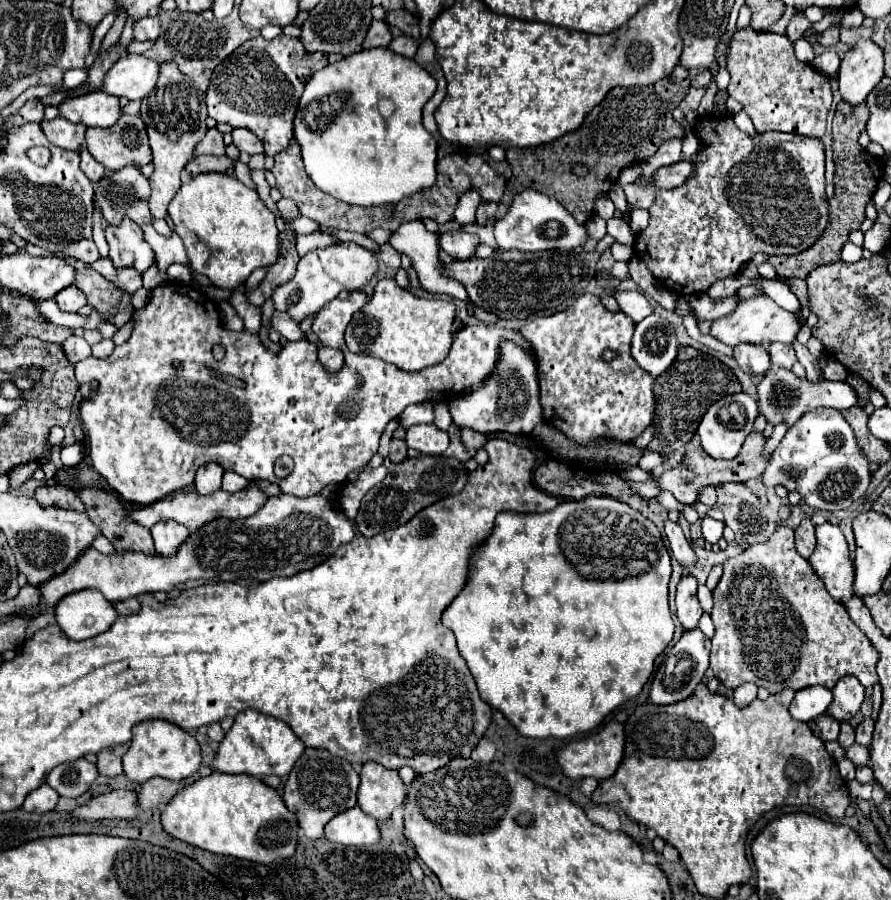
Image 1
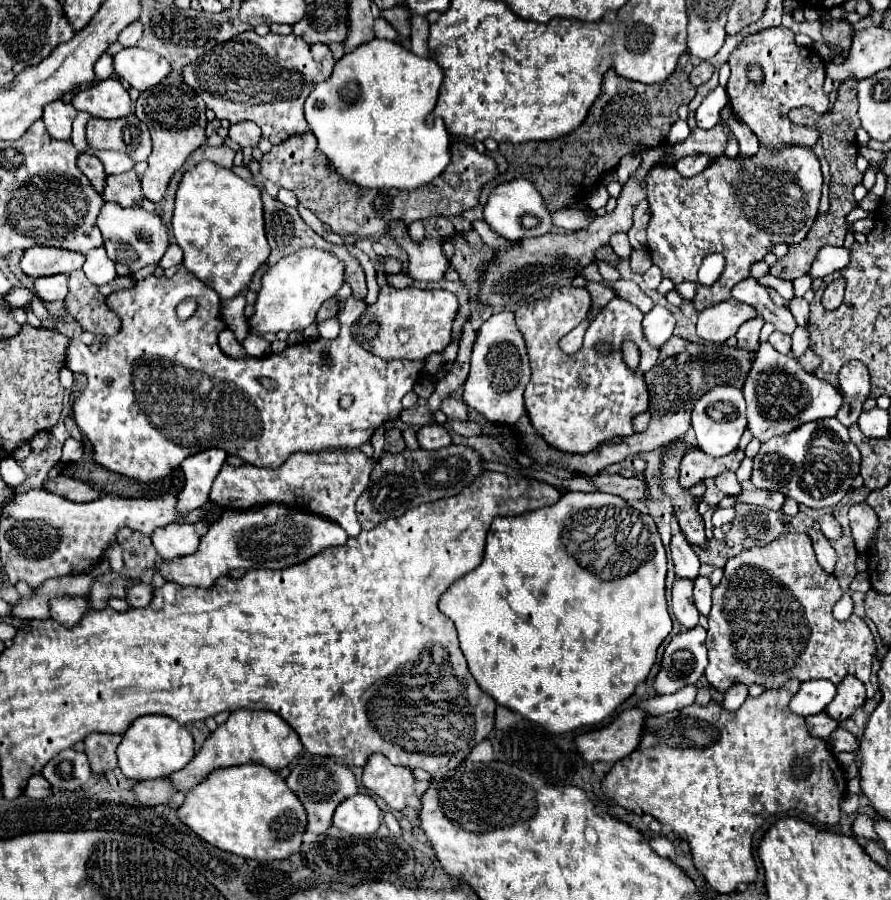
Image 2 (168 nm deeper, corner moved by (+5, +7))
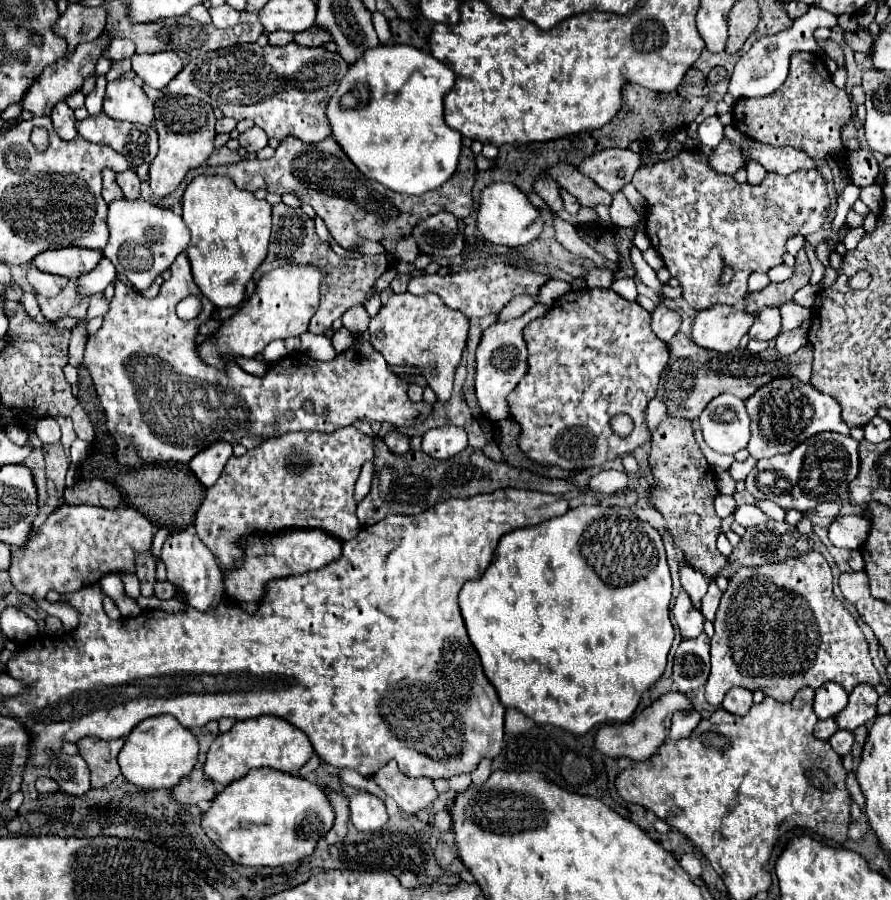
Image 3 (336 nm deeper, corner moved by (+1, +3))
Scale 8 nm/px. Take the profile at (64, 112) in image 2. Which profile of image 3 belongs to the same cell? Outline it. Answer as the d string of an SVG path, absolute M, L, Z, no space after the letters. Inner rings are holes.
M57 103L57 105L53 107L51 121L53 121L55 133L57 133L61 139L71 141L71 139L77 137L77 131L75 131L75 117L73 117L73 111L69 109L67 103Z

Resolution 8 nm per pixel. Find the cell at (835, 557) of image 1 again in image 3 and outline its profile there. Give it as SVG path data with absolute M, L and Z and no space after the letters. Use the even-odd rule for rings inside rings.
M849 515L849 517L837 517L829 525L829 541L835 547L845 549L861 549L865 539L869 535L869 519L861 515Z

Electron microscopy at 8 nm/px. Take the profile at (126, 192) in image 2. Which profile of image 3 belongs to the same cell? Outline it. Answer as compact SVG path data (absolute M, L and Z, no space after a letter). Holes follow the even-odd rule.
M131 167L123 173L117 173L117 185L121 187L125 199L129 199L129 201L137 201L141 197L139 195L139 183L141 181L139 181L135 169L131 169Z

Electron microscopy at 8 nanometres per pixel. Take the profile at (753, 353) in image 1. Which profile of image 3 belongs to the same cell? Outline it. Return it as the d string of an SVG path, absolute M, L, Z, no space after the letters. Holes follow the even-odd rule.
M761 309L755 317L753 327L749 329L749 337L751 339L759 339L759 341L771 341L779 335L781 329L781 315L779 309Z

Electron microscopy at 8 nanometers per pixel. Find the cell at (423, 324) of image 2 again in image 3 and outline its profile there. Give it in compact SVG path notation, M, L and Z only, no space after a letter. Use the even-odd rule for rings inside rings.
M411 293L391 295L389 301L369 321L369 341L393 367L415 365L423 371L439 403L447 403L453 391L453 375L467 345L469 319L447 307L435 293L415 297Z

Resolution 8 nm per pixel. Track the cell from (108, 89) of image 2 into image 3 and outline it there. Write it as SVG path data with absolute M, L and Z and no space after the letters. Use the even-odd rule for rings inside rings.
M117 79L107 83L103 111L117 121L153 123L153 103L145 97L139 83L131 79Z

